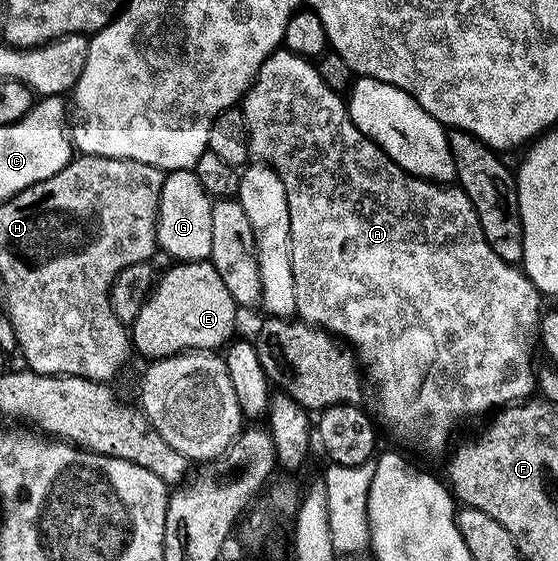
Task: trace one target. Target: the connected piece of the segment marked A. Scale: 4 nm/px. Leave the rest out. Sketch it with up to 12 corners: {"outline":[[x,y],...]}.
{"outline":[[308,59],[241,99],[295,314],[443,450],[532,397],[541,295]]}

